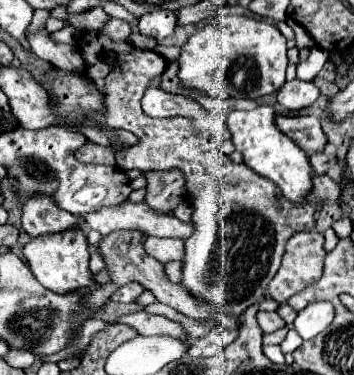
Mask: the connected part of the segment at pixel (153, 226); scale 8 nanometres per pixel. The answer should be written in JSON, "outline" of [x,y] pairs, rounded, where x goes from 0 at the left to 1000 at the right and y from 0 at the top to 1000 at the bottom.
{"outline":[[[347,539],[342,549],[302,549],[297,560],[234,571],[234,587],[285,629],[347,608],[398,613],[415,629],[534,635],[545,624],[540,592],[511,592],[489,571],[444,571],[410,539]]]}

